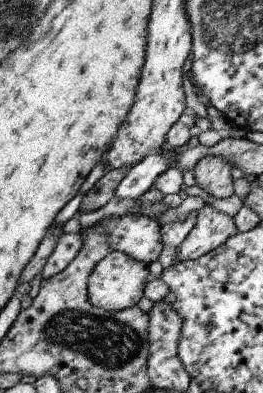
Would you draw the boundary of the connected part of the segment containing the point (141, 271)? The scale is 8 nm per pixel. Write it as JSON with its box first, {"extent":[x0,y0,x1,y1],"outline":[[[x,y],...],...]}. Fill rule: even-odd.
{"extent":[87,250,150,311],"outline":[[[112,250],[102,261],[97,263],[87,283],[88,299],[93,306],[106,311],[120,311],[138,305],[144,297],[144,288],[150,281],[149,265],[131,258],[127,253]]]}

